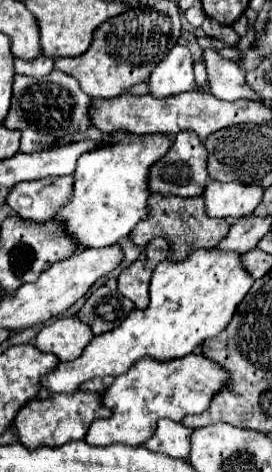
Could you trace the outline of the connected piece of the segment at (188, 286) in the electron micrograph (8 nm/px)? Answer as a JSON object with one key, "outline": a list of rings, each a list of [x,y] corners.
{"outline":[[[198,249],[180,263],[162,261],[154,269],[154,275],[150,281],[150,305],[144,311],[132,309],[128,319],[124,319],[124,323],[120,323],[120,327],[106,331],[104,335],[96,335],[78,359],[74,359],[70,363],[58,363],[56,369],[52,369],[42,379],[42,383],[40,383],[42,391],[46,391],[48,395],[74,393],[74,391],[78,391],[82,381],[94,379],[94,377],[104,377],[104,375],[118,377],[118,375],[126,373],[142,357],[166,361],[166,359],[178,359],[178,357],[192,353],[192,349],[202,345],[204,339],[216,337],[230,323],[238,303],[244,299],[244,295],[248,293],[252,283],[254,283],[254,279],[244,271],[238,253],[224,253],[218,249]]]}

